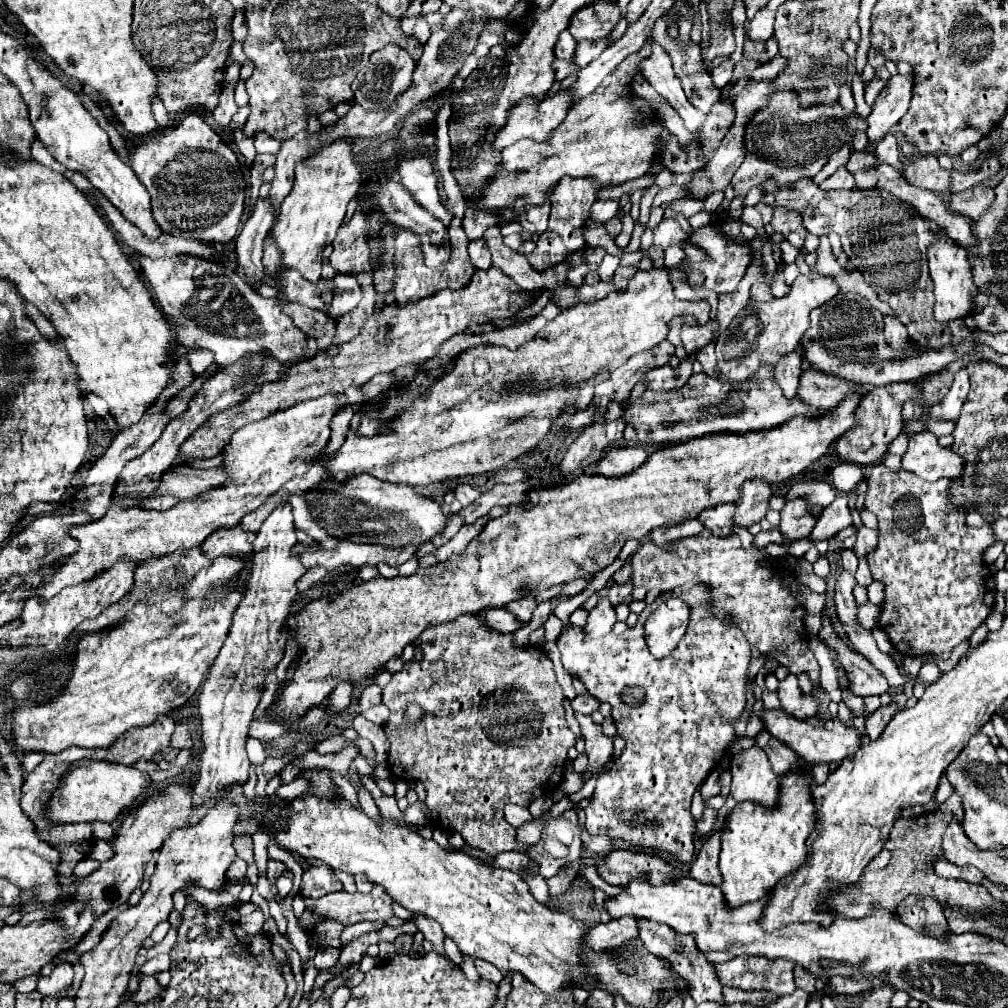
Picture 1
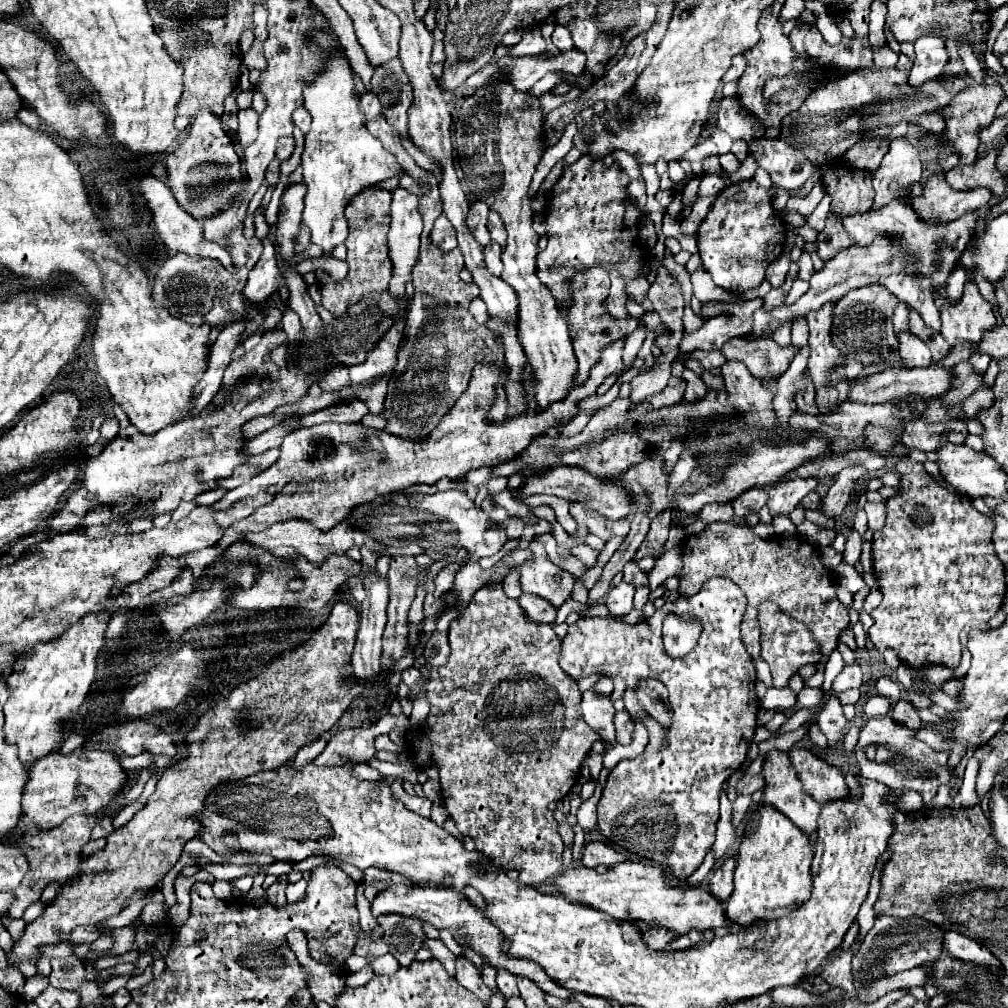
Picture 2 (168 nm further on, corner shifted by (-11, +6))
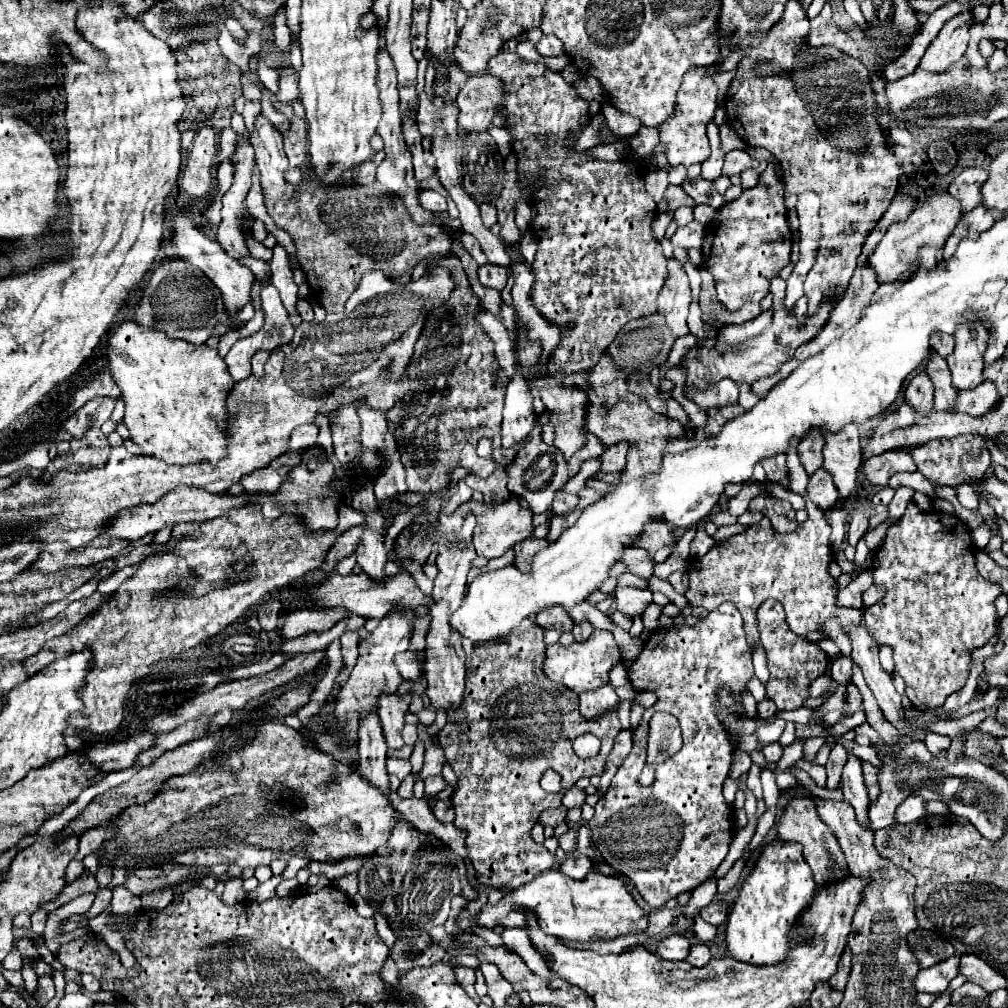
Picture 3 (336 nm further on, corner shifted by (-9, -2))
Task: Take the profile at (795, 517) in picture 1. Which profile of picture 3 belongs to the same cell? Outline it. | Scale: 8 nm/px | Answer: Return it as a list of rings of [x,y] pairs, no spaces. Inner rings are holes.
[[[894,449],[888,453],[882,453],[878,457],[866,459],[864,461],[864,473],[866,479],[872,485],[880,485],[880,487],[888,487],[888,481],[894,473],[900,471],[916,471],[916,463],[912,459],[912,455],[908,451],[902,449]]]

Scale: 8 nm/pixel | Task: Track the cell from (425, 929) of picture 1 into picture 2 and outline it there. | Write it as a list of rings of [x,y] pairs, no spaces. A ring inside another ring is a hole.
[[[456,957],[456,981],[472,991],[476,997],[482,997],[482,1001],[490,1001],[490,989],[484,985],[480,971],[470,959]]]

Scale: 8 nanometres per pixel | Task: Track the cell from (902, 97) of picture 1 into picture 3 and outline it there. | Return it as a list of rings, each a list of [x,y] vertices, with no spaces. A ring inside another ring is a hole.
[[[964,11],[946,21],[944,29],[926,49],[918,67],[924,71],[942,73],[944,69],[948,69],[948,65],[954,65],[966,51],[966,45],[970,41],[970,27],[974,25],[974,21],[976,17],[972,11]]]

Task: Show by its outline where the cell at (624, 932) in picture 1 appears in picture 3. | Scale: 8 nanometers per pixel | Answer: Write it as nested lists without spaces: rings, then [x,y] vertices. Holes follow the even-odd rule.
[[[674,933],[674,935],[658,941],[656,955],[664,957],[664,959],[670,959],[670,961],[684,961],[690,953],[690,947],[692,947],[692,943],[690,943],[688,937]]]

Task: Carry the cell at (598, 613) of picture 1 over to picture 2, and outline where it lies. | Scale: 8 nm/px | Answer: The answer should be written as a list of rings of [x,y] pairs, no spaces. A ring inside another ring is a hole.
[[[620,583],[612,587],[612,591],[606,597],[606,607],[614,619],[622,619],[632,611],[632,599],[634,599],[634,585],[630,583]]]

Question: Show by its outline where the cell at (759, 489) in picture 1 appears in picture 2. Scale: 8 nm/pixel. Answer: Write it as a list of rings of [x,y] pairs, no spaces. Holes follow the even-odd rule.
[[[794,477],[790,481],[778,481],[770,487],[770,495],[768,495],[768,509],[770,515],[788,515],[804,495],[808,495],[810,491],[814,491],[816,481],[814,479],[800,479]]]

